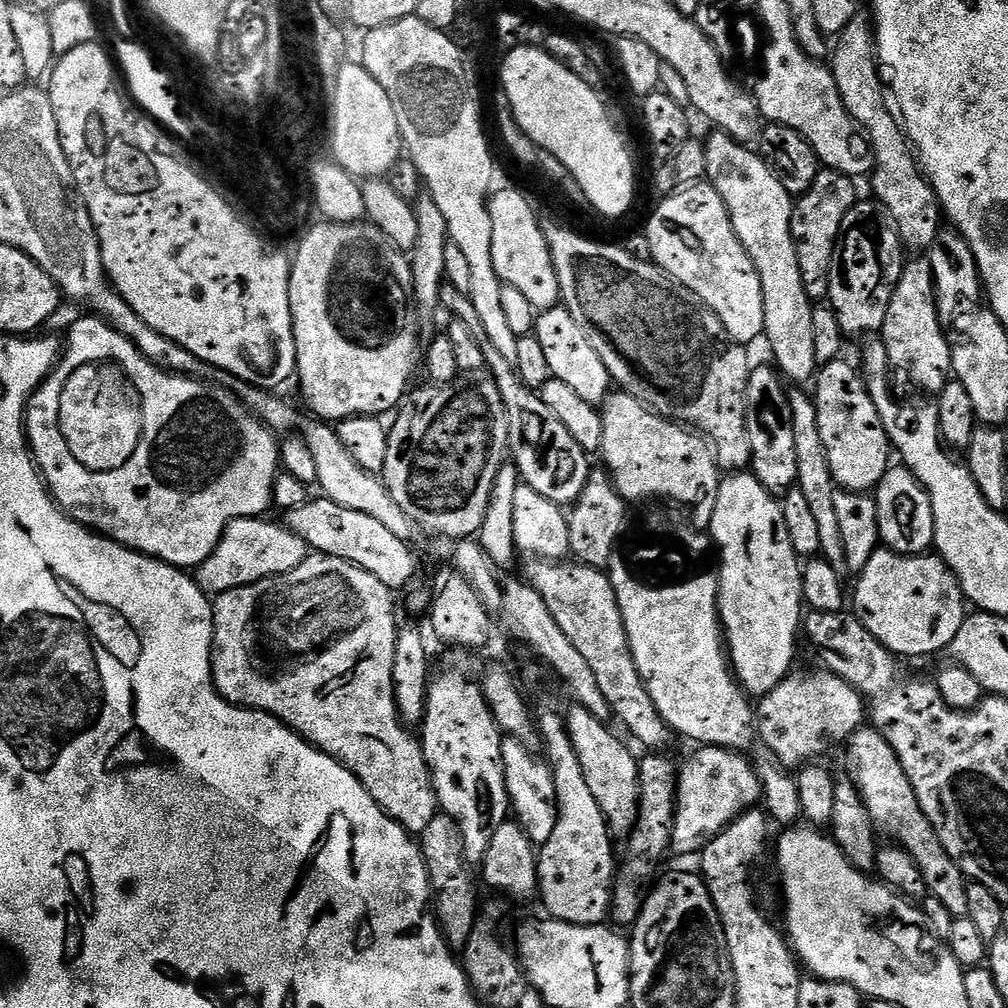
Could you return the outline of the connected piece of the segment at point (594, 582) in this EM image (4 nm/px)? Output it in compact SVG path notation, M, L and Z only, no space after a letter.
M539 558L525 559L523 579L532 585L534 591L542 594L546 610L554 614L554 622L562 626L562 634L586 658L590 670L594 670L594 679L598 681L598 690L606 698L611 715L617 716L632 731L632 736L648 750L664 750L674 739L674 733L658 714L654 698L646 690L634 666L634 654L622 622L622 610L614 594L609 573L599 568L591 568L579 562L553 562Z

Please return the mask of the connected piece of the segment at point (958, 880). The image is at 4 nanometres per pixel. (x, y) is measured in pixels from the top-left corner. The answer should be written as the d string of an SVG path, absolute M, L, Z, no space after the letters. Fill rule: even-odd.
M871 726L861 727L860 731L853 734L847 741L848 747L848 776L847 779L855 784L868 807L872 816L872 822L881 833L889 832L897 836L899 847L906 849L914 862L924 875L924 881L928 883L928 891L937 896L950 910L954 918L964 918L968 915L968 893L969 881L964 871L956 865L946 854L946 850L940 845L940 839L932 829L932 824L926 818L924 811L920 809L920 802L912 789L910 778L906 776L906 770L902 768L902 762L898 754L886 742L884 735Z

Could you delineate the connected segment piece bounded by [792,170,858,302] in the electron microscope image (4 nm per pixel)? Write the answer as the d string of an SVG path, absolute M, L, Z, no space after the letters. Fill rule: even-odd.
M822 170L814 178L814 186L795 201L792 210L792 237L798 254L798 270L802 270L802 286L806 286L809 300L820 302L827 297L830 286L830 266L834 246L842 230L842 218L858 202L857 181L841 172Z

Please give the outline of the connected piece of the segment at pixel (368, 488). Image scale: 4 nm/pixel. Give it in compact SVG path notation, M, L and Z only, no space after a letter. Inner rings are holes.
M319 418L309 421L302 421L298 432L304 437L310 454L314 454L314 466L318 466L318 484L319 487L324 487L323 495L338 502L338 506L346 506L346 510L359 510L361 514L370 514L370 518L378 518L378 522L382 522L386 530L391 530L398 538L411 541L412 532L414 533L413 522L406 518L406 514L402 514L394 498L390 498L390 490L384 485L383 479L377 473L368 472L358 466L358 462L354 462L350 450L342 446L331 423Z

